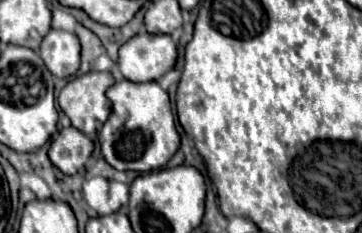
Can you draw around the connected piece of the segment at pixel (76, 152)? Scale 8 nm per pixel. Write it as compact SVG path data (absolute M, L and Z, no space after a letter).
M63 128L51 142L49 158L63 174L77 174L93 154L93 142L81 130Z

